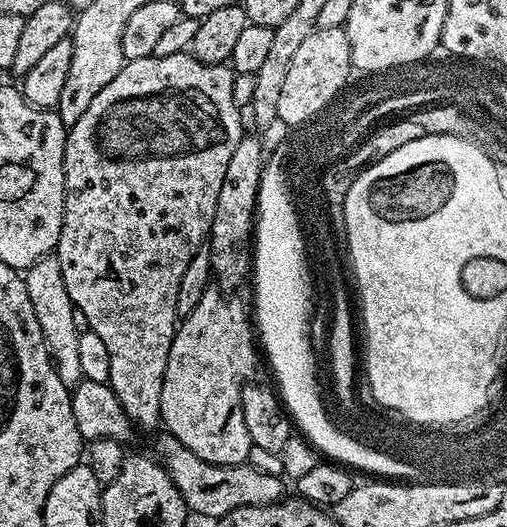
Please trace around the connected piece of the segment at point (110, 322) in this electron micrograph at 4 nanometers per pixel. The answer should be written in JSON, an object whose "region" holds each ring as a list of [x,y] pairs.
{"region":[[[181,51],[172,53],[172,57],[160,57],[152,54],[143,59],[123,62],[120,73],[92,97],[88,113],[80,117],[70,128],[66,137],[64,153],[64,173],[66,174],[66,211],[62,215],[62,232],[58,238],[56,257],[60,261],[60,273],[64,273],[64,289],[74,303],[77,314],[84,320],[85,326],[102,338],[112,357],[110,387],[116,393],[120,405],[126,410],[131,424],[142,427],[159,426],[160,423],[160,389],[164,381],[164,369],[168,365],[168,353],[174,340],[176,324],[179,322],[178,294],[180,277],[188,270],[188,261],[207,242],[210,229],[214,226],[216,201],[220,197],[220,185],[228,173],[228,161],[236,153],[236,145],[244,137],[242,115],[238,112],[239,104],[234,98],[235,72],[222,63],[204,63],[193,53]]]}

